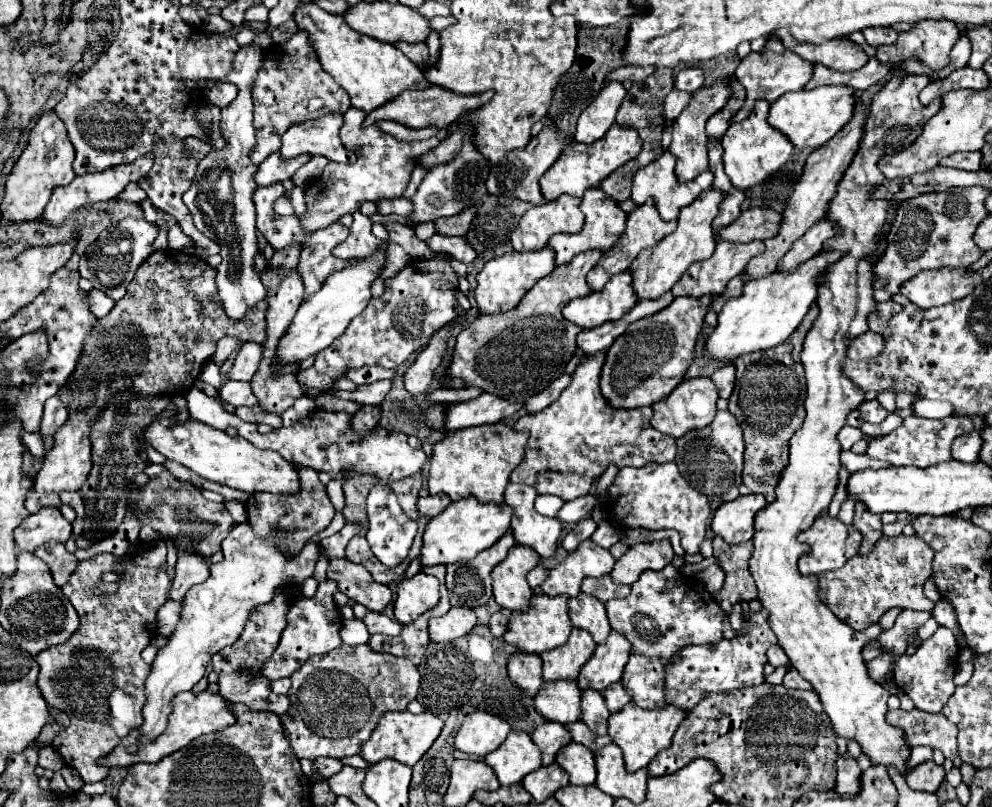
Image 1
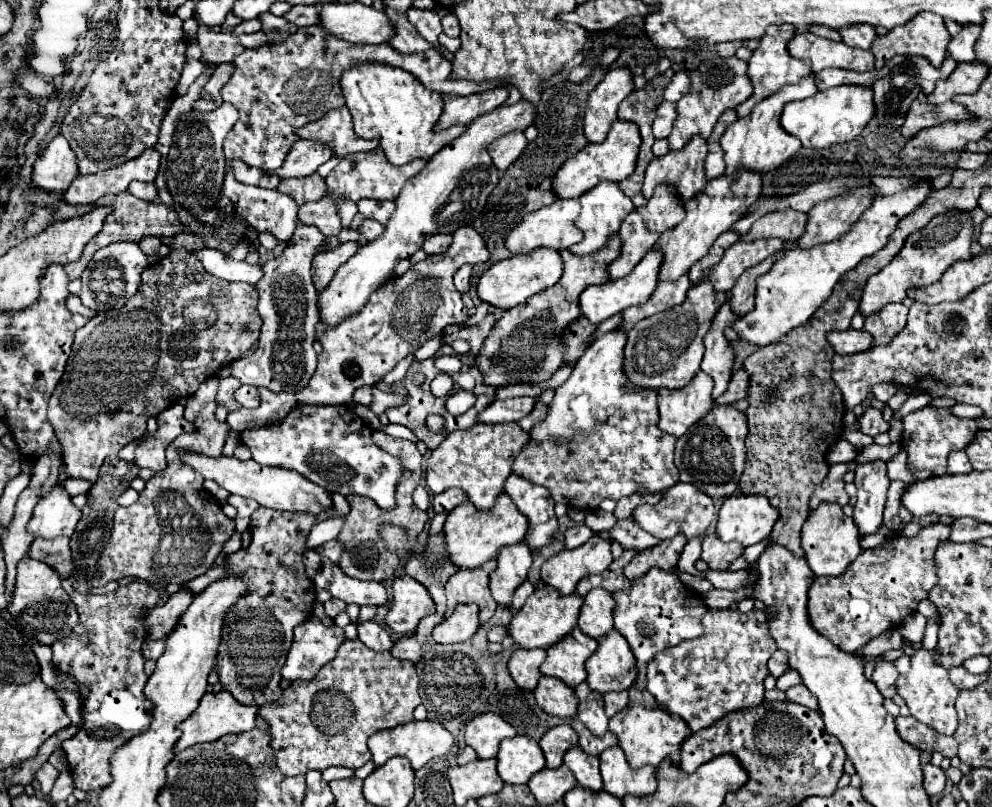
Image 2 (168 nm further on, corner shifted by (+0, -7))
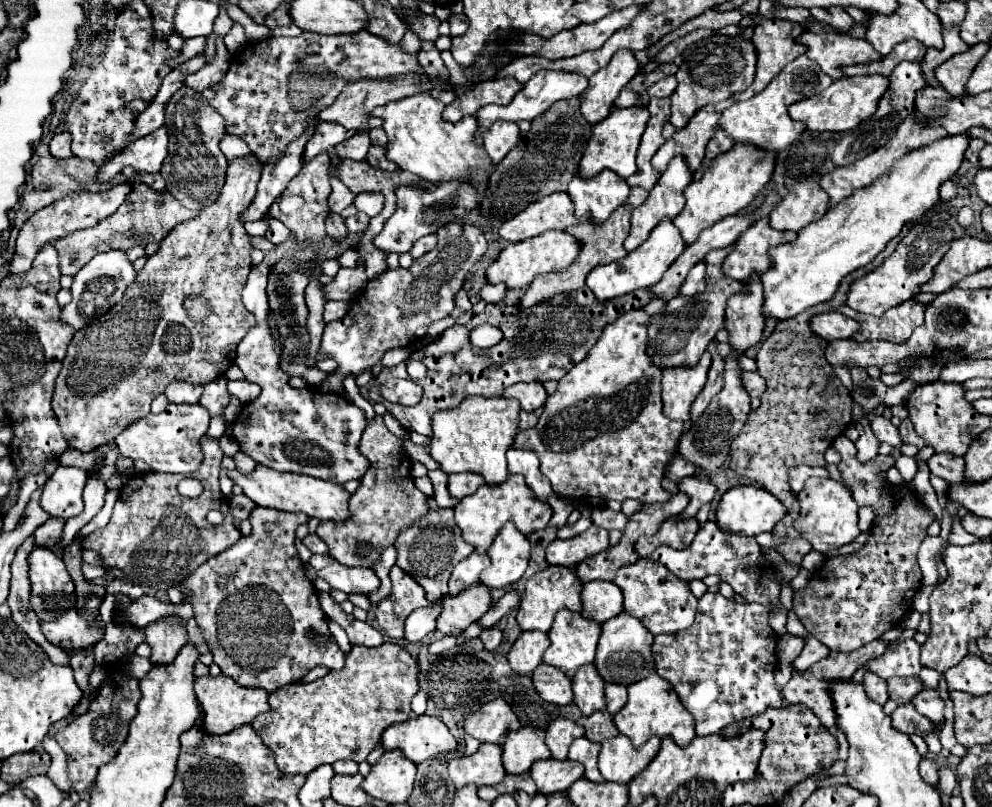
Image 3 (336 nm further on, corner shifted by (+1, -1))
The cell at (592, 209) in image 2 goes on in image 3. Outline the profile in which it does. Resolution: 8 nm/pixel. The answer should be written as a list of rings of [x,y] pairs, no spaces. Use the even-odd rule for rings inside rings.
[[[604,169],[598,173],[598,177],[592,179],[582,179],[576,173],[570,179],[568,195],[576,207],[576,213],[590,211],[594,223],[602,223],[628,199],[630,185],[612,169]]]

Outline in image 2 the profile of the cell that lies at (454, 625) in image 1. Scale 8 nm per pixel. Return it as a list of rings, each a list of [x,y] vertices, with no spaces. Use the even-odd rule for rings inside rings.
[[[459,605],[455,607],[455,613],[447,617],[443,623],[435,625],[433,629],[433,639],[437,643],[465,643],[469,641],[477,627],[479,627],[479,617],[477,617],[477,605]]]

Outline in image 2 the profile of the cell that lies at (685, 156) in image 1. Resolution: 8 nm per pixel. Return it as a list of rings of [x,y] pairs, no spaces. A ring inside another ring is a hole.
[[[729,57],[717,61],[703,61],[697,71],[691,71],[691,91],[683,95],[677,103],[677,121],[673,123],[673,131],[667,137],[669,149],[683,149],[695,135],[707,139],[719,121],[719,117],[737,105],[741,105],[753,93],[751,79],[747,77],[747,63]]]

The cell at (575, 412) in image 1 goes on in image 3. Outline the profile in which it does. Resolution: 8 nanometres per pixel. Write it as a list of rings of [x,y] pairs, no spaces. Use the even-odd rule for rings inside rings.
[[[632,309],[606,325],[598,343],[586,359],[574,365],[560,381],[554,395],[548,397],[538,425],[530,431],[518,431],[516,449],[530,449],[540,457],[540,471],[550,479],[552,491],[586,507],[600,507],[610,499],[636,499],[642,503],[662,503],[670,497],[660,481],[670,459],[676,453],[682,421],[670,421],[662,413],[662,371],[646,353],[646,325],[650,315],[644,309]]]

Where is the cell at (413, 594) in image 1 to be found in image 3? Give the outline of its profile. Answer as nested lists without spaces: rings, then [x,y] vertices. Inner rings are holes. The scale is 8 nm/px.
[[[398,565],[390,569],[390,581],[392,591],[386,599],[382,599],[376,609],[376,621],[380,629],[394,639],[400,639],[404,635],[404,621],[406,617],[420,607],[430,607],[432,603],[426,599],[424,589]]]

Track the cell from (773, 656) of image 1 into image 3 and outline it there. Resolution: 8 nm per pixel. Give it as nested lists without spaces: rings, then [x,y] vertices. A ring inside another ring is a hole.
[[[790,633],[780,635],[778,637],[778,649],[776,649],[778,661],[782,665],[794,663],[794,659],[798,657],[798,653],[802,651],[802,645],[804,645],[804,639],[802,637],[796,637],[796,635],[790,635]]]

